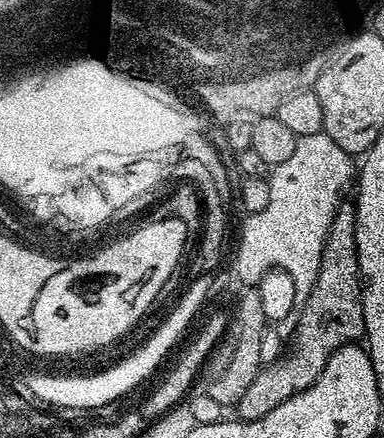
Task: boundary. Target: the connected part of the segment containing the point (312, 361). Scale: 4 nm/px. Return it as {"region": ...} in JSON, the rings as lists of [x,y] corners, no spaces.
{"region":[[[340,201],[335,209],[329,232],[321,252],[321,268],[311,294],[301,304],[303,310],[293,322],[290,335],[291,347],[284,358],[262,367],[253,384],[245,391],[245,396],[235,407],[234,413],[244,422],[252,422],[265,412],[273,412],[277,404],[289,400],[289,396],[301,393],[321,376],[329,356],[337,348],[358,343],[366,335],[365,316],[363,315],[363,287],[359,277],[359,257],[355,239],[355,208],[350,201]]]}

